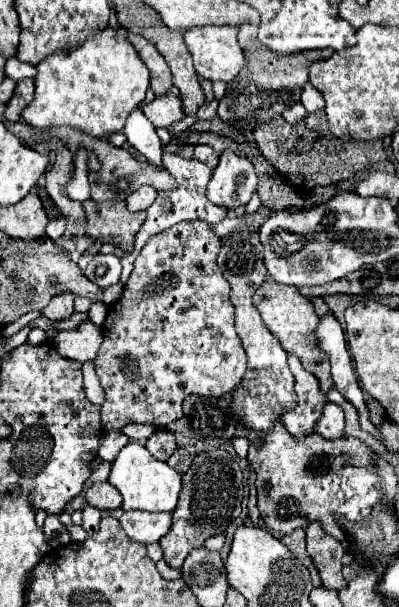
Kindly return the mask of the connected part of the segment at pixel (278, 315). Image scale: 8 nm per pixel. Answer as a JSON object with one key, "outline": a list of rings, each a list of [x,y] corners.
{"outline":[[[268,279],[266,283],[262,283],[256,293],[254,293],[254,305],[264,321],[264,325],[278,337],[282,349],[286,353],[296,355],[302,361],[302,367],[306,371],[310,371],[318,381],[320,381],[320,389],[324,393],[328,393],[328,389],[334,385],[332,377],[330,377],[330,363],[328,363],[328,355],[324,355],[318,345],[316,345],[316,323],[320,321],[320,317],[316,315],[310,299],[302,297],[298,293],[296,287],[292,285],[280,285],[274,279]]]}

